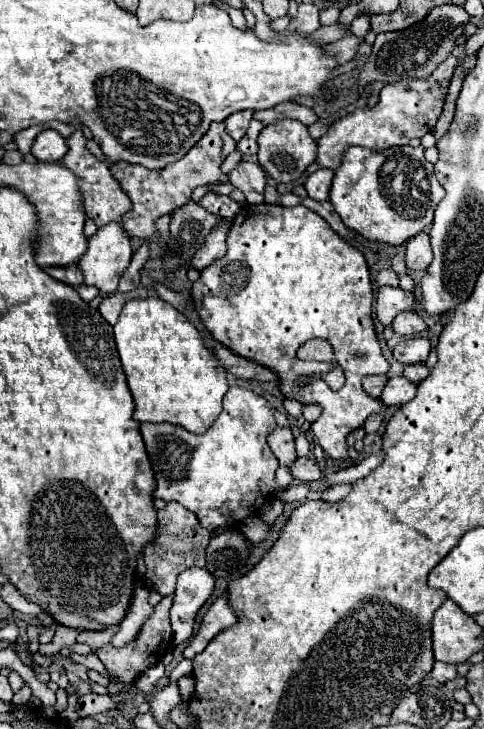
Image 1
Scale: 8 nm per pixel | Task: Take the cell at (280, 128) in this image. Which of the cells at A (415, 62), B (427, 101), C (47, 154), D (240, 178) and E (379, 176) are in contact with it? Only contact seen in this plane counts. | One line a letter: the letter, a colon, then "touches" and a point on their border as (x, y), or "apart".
A: apart
B: touches (316, 150)
C: apart
D: touches (263, 169)
E: apart

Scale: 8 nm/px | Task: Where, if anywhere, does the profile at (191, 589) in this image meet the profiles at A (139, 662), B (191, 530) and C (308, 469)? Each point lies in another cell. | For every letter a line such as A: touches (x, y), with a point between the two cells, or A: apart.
A: touches (170, 621)
B: touches (183, 571)
C: apart

